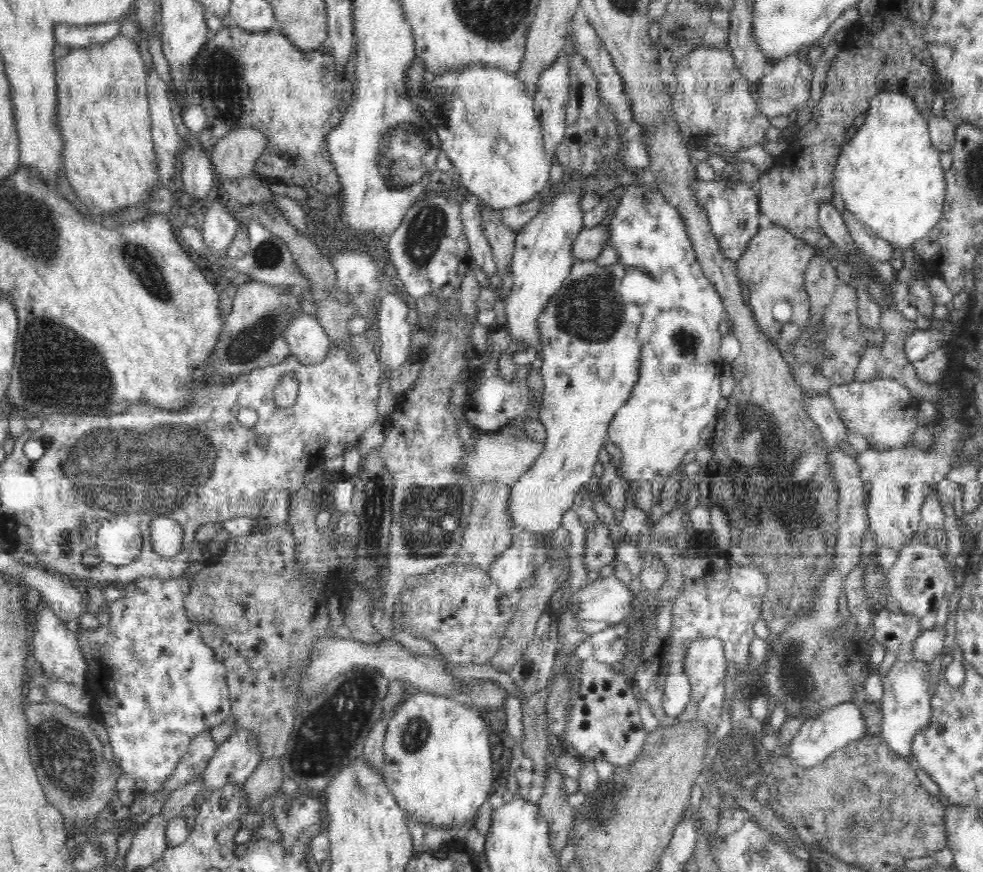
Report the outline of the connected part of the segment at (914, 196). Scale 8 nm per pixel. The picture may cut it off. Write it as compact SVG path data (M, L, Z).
M881 90L869 104L864 123L841 148L833 172L833 188L845 202L845 208L856 215L878 238L894 247L912 246L927 236L940 220L948 186L940 155L929 137L927 120L918 112L912 97L904 93Z

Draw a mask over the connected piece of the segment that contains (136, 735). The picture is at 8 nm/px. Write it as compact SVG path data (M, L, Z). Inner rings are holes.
M136 578L130 584L124 586L124 598L119 601L112 601L108 606L110 621L108 625L100 625L96 631L87 631L80 627L77 633L78 642L81 646L81 652L86 660L89 672L87 674L86 686L88 693L92 695L93 706L91 708L92 717L100 724L105 726L109 736L109 743L112 747L114 761L130 778L136 783L134 793L137 796L156 792L161 784L172 774L173 768L178 761L187 753L187 748L200 732L214 726L220 726L224 720L230 718L231 702L229 701L229 690L227 685L227 671L225 665L220 659L219 653L204 644L201 634L197 629L196 623L188 618L185 609L187 595L191 592L192 581L190 578L174 578L170 580L161 580L160 578Z

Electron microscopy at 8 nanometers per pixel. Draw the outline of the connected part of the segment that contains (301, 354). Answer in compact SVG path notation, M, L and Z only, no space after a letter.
M298 313L283 328L282 336L290 346L292 355L296 355L304 365L313 365L327 357L331 338L313 315Z

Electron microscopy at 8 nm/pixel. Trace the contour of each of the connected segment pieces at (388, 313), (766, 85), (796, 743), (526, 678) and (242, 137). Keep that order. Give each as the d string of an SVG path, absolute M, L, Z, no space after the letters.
M385 291L380 300L377 326L379 328L379 361L384 368L399 374L402 364L413 355L410 351L412 330L408 323L408 305L403 298Z
M793 55L782 59L779 64L768 65L764 76L758 81L757 93L753 94L758 111L770 118L789 116L791 112L803 110L810 100L810 84L814 71L813 64L807 62L802 55Z
M851 702L842 703L820 713L815 719L808 719L800 727L795 737L784 749L783 755L802 768L812 768L822 764L832 752L844 748L852 740L864 736L865 722L857 713L857 706Z
M546 610L538 619L532 642L525 648L520 660L506 672L523 695L544 690L553 677L558 646L556 622L557 616Z
M238 128L218 140L218 144L210 150L209 157L220 183L224 185L226 181L233 180L244 183L245 178L253 177L254 165L267 147L264 138L265 136L256 128Z

